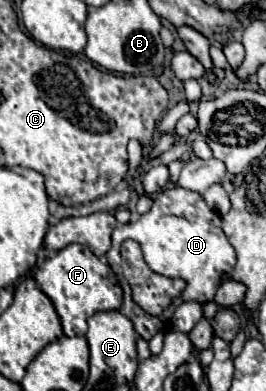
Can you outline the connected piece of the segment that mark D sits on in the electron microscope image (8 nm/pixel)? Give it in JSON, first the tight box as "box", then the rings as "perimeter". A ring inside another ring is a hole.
{"box":[106,185,236,341],"perimeter":[[[178,185],[168,187],[162,193],[158,193],[152,209],[148,213],[140,215],[140,219],[136,223],[118,225],[112,233],[112,247],[106,253],[106,257],[108,257],[108,265],[118,275],[118,281],[124,289],[124,303],[122,303],[120,311],[124,311],[124,315],[132,321],[134,331],[146,341],[150,341],[156,331],[166,329],[168,317],[166,315],[160,315],[160,317],[150,315],[132,301],[130,285],[122,277],[122,267],[120,267],[120,245],[126,239],[134,239],[142,247],[144,261],[148,263],[148,267],[154,273],[164,275],[164,277],[180,277],[186,281],[186,287],[180,293],[180,301],[198,301],[202,305],[212,301],[218,285],[230,275],[230,271],[234,269],[234,263],[236,263],[236,251],[222,231],[220,215],[206,205],[206,201],[200,193],[182,189]]]}

